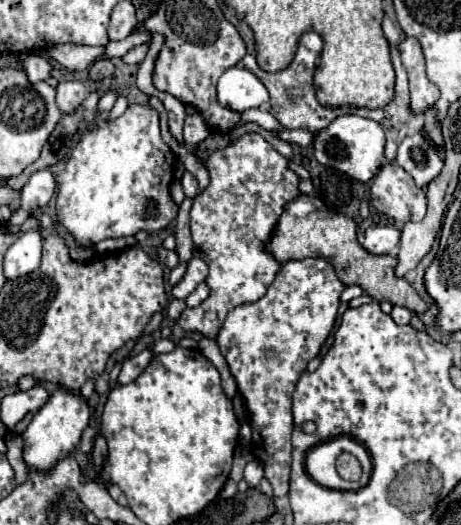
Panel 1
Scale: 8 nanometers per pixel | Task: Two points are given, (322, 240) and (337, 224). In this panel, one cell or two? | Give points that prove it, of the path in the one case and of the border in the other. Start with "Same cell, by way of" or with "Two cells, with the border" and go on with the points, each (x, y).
Same cell, by way of (321, 240), (318, 227)

